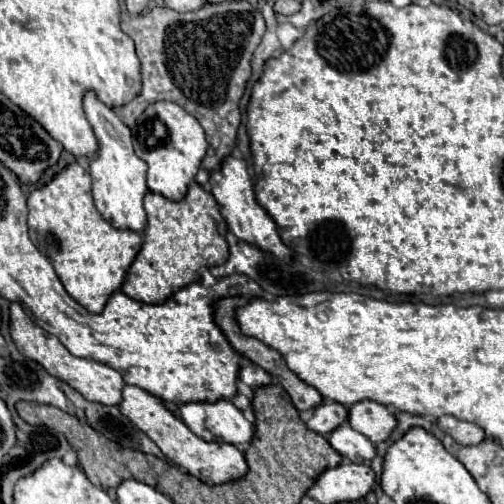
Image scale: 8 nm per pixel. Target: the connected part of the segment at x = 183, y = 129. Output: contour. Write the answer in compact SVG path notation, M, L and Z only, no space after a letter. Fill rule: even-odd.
M154 103L136 121L134 153L148 165L148 187L170 201L182 201L200 169L208 141L200 123L176 103Z

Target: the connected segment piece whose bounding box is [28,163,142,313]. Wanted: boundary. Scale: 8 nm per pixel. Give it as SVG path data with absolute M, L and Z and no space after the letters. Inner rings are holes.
M78 163L68 165L48 185L28 197L30 239L46 255L64 289L90 313L102 313L112 293L120 291L126 271L142 247L142 235L118 231L96 211L92 201L90 173Z

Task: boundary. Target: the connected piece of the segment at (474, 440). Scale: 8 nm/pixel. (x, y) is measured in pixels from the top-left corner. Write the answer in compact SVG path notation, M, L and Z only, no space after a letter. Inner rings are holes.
M442 415L438 419L438 427L446 435L454 437L454 441L460 443L460 445L478 445L480 441L484 441L484 431L478 425L466 423L466 421L458 421L452 415Z

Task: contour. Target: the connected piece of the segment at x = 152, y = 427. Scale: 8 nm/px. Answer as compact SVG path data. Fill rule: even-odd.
M126 385L122 391L122 403L118 407L138 429L146 431L146 435L150 435L150 439L154 439L154 443L158 443L162 453L170 461L174 461L174 465L178 465L192 477L204 481L206 485L222 485L222 483L238 481L248 473L248 463L244 459L244 453L240 453L234 445L228 445L228 443L202 441L184 425L182 419L178 419L174 413L170 413L164 407L164 403L158 397L150 395L148 391L134 387L134 385Z

